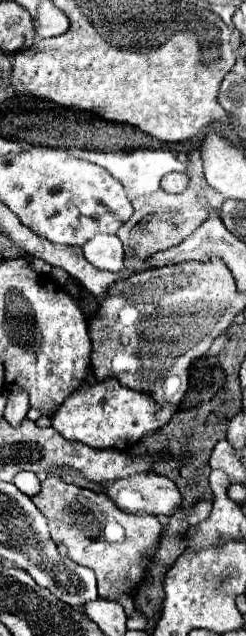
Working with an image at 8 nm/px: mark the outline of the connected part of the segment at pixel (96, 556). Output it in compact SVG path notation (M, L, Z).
M57 476L43 480L41 492L31 500L47 518L53 542L67 546L67 556L73 562L87 566L97 574L101 598L115 600L117 592L135 592L145 576L147 552L159 546L163 524L157 516L123 512L107 494L67 484Z

